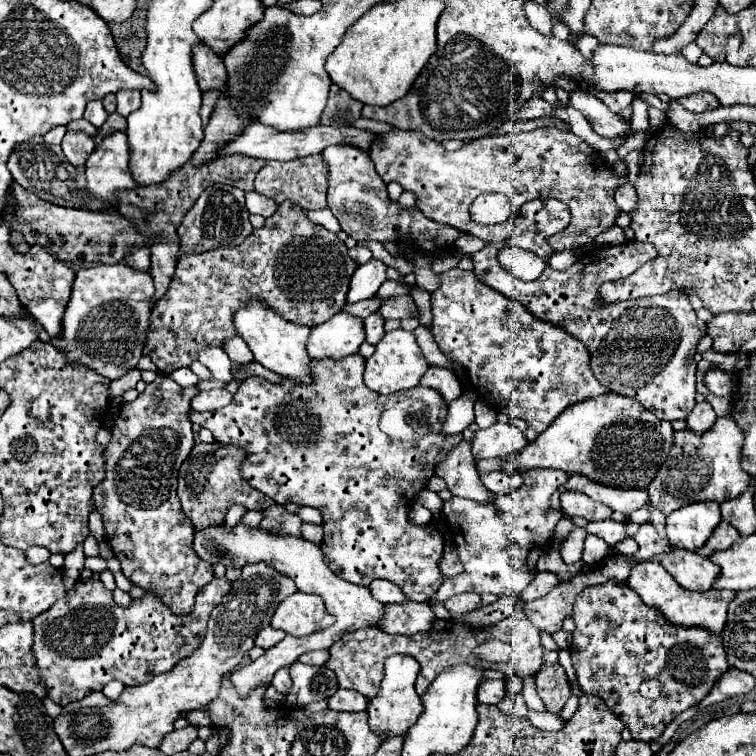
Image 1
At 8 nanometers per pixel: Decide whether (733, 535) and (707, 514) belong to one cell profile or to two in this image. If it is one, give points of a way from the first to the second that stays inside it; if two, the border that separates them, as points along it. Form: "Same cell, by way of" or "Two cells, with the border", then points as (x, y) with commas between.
Two cells, with the border (697, 551), (700, 550), (701, 546), (703, 546), (703, 544), (705, 544), (705, 542), (713, 535), (715, 528), (721, 523), (722, 519)

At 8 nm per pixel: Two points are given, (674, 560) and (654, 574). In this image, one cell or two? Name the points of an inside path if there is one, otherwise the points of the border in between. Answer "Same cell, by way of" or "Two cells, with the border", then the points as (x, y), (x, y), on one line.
Two cells, with the border (650, 561), (661, 564), (687, 590), (706, 592), (713, 587)

